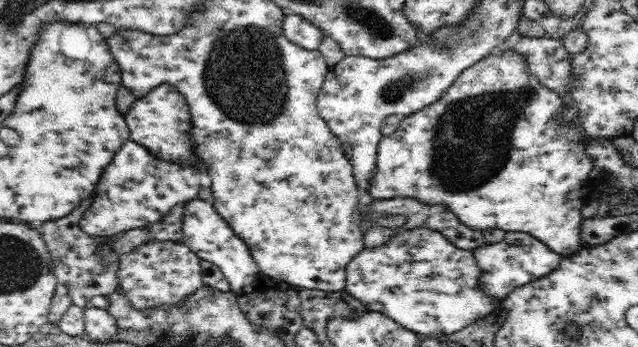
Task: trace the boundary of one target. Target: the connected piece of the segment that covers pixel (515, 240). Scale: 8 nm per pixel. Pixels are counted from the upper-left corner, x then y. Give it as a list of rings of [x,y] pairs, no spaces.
[[[508,231],[501,241],[482,245],[472,252],[481,270],[479,289],[483,294],[501,301],[515,289],[536,281],[539,277],[546,277],[548,273],[557,269],[563,258],[530,233],[520,231]]]

